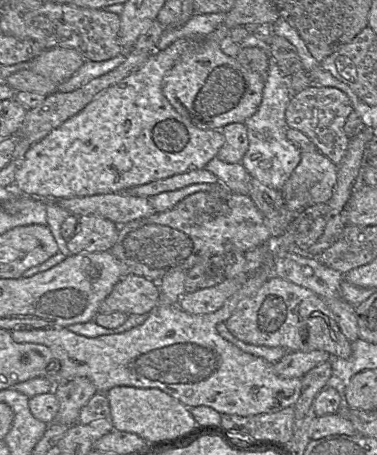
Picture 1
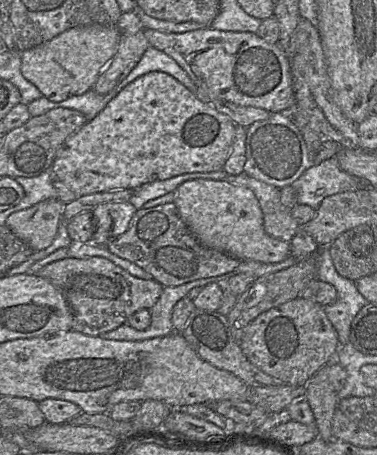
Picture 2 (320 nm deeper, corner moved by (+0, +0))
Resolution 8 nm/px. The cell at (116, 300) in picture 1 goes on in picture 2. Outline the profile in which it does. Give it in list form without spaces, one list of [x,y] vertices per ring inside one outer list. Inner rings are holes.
[[[103,257],[64,258],[44,266],[35,275],[47,279],[64,294],[72,312],[72,330],[99,336],[123,324],[135,312],[150,309],[163,286],[154,279],[137,278]]]

